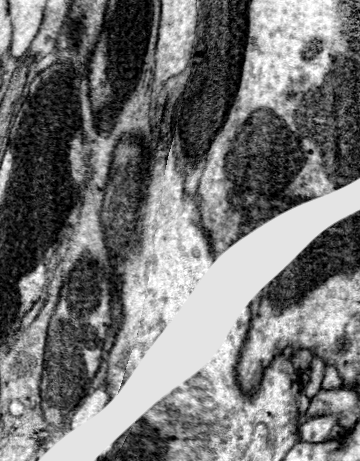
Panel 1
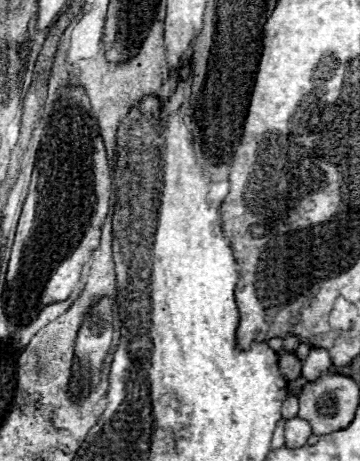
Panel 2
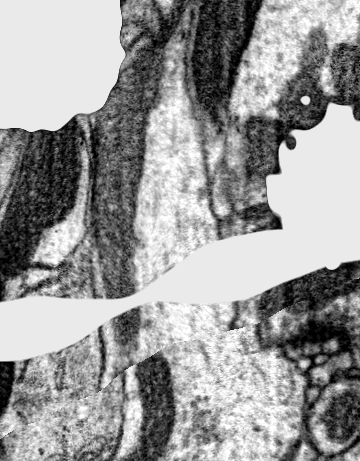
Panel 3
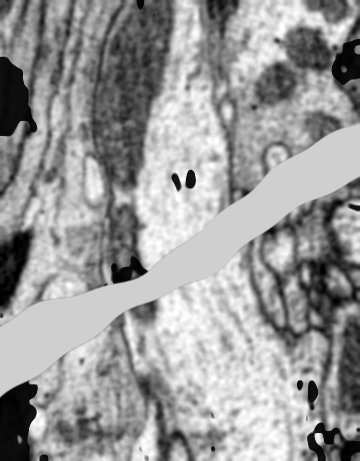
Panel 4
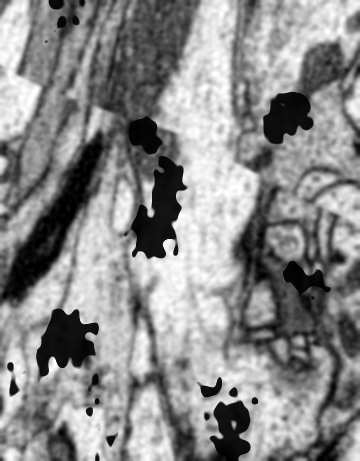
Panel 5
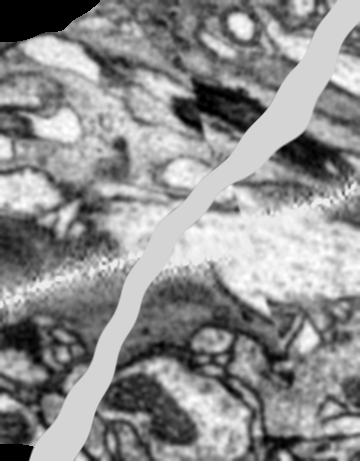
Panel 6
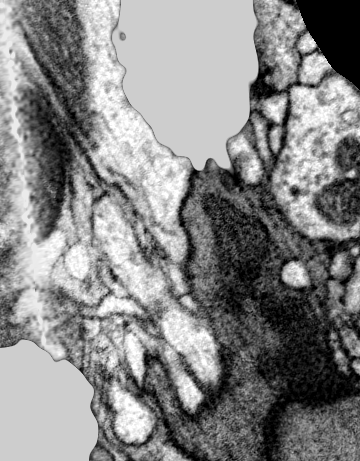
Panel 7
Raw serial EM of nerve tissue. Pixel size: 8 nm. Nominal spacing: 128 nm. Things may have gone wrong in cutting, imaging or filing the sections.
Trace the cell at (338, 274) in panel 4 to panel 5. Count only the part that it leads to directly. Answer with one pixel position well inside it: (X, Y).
(315, 181)

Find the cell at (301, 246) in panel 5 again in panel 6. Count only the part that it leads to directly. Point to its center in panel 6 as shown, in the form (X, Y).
(213, 340)

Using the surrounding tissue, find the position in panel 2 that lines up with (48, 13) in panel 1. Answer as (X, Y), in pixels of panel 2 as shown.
(61, 8)

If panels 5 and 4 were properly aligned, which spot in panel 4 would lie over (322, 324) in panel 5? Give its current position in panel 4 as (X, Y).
(320, 304)

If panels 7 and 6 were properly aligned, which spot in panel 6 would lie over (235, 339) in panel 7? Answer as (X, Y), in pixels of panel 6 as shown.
(40, 229)

